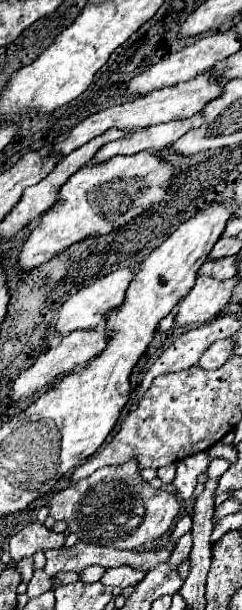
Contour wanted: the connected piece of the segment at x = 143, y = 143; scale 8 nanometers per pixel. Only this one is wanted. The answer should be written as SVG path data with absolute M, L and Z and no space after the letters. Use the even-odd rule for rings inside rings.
M200 114L186 118L186 120L172 120L166 124L156 124L150 128L142 128L142 130L132 130L126 134L126 138L108 142L108 146L102 146L102 150L98 150L94 154L94 158L88 162L88 166L94 164L102 164L108 162L110 158L122 154L122 156L132 156L138 152L158 152L166 146L170 146L174 140L178 140L180 136L184 136L188 130L198 128L202 124Z

